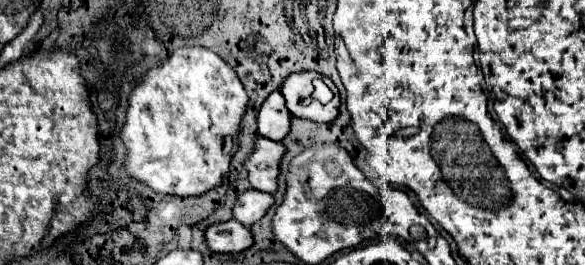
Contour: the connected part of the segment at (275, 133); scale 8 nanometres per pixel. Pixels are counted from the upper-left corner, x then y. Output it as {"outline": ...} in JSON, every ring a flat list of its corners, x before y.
{"outline":[[277,90,271,92,267,96,267,100,261,104,261,110,257,116,259,134,269,140,279,142,289,132,289,120,291,120,291,112,287,112,281,92,277,92]]}

